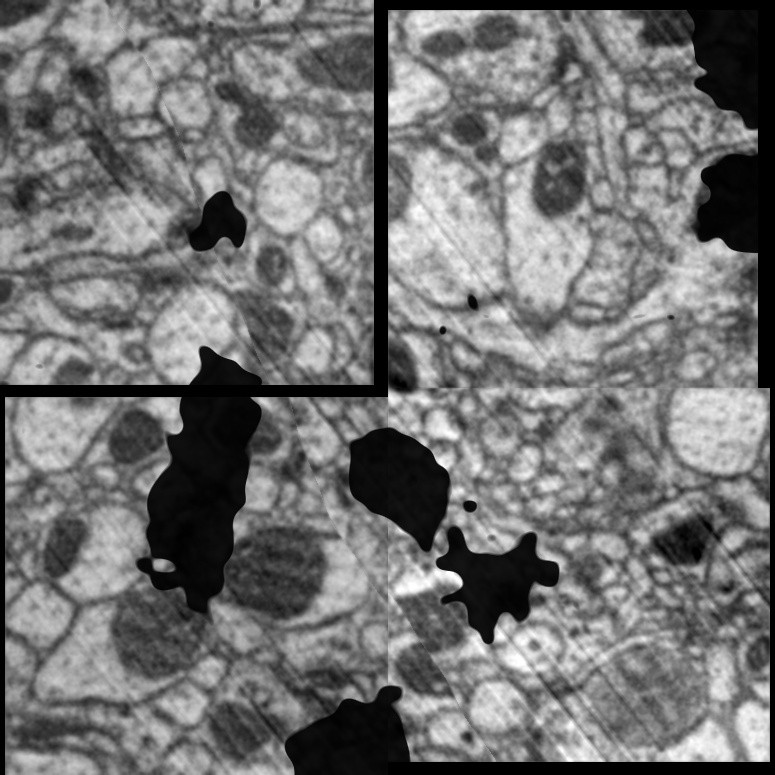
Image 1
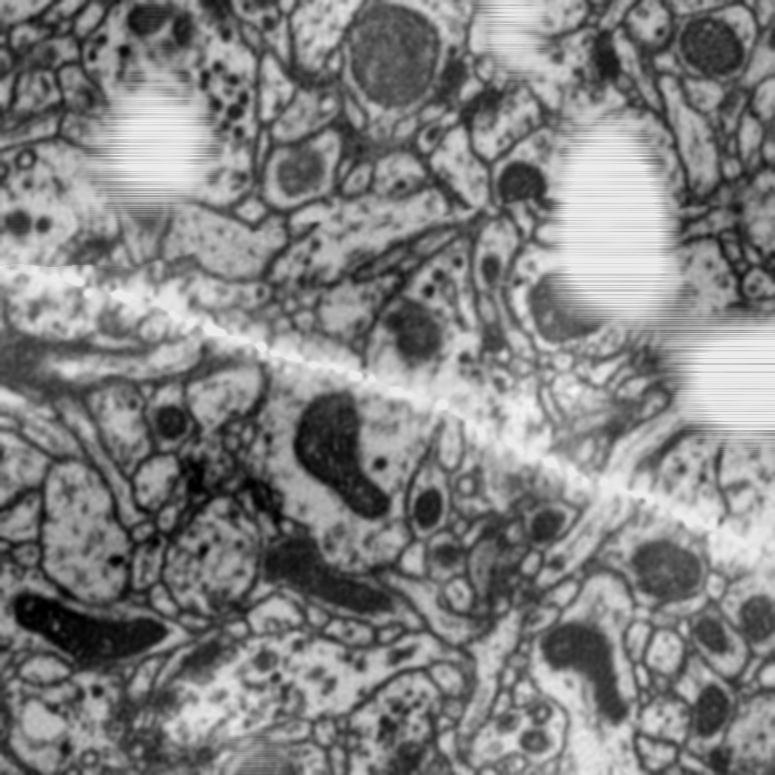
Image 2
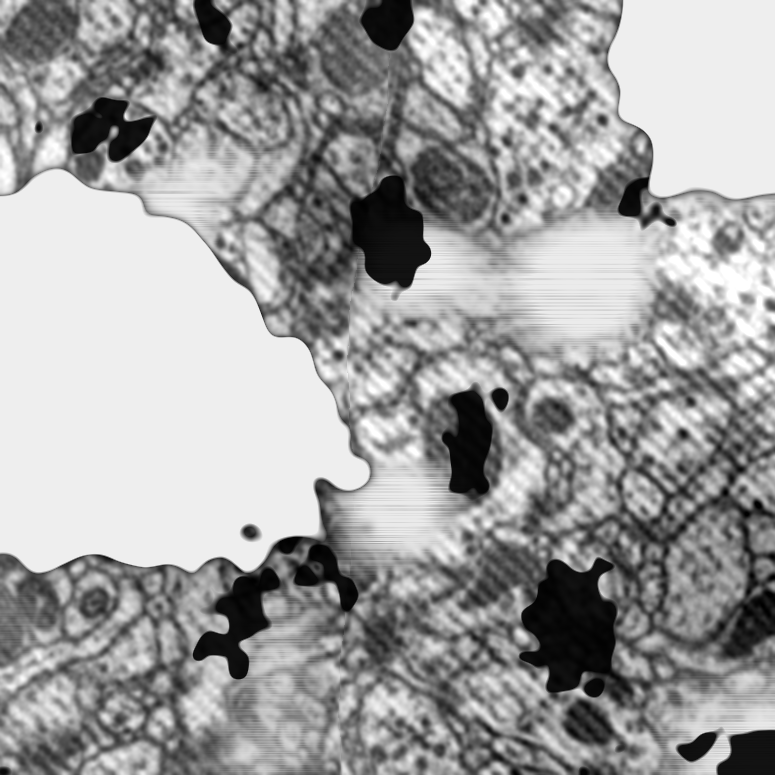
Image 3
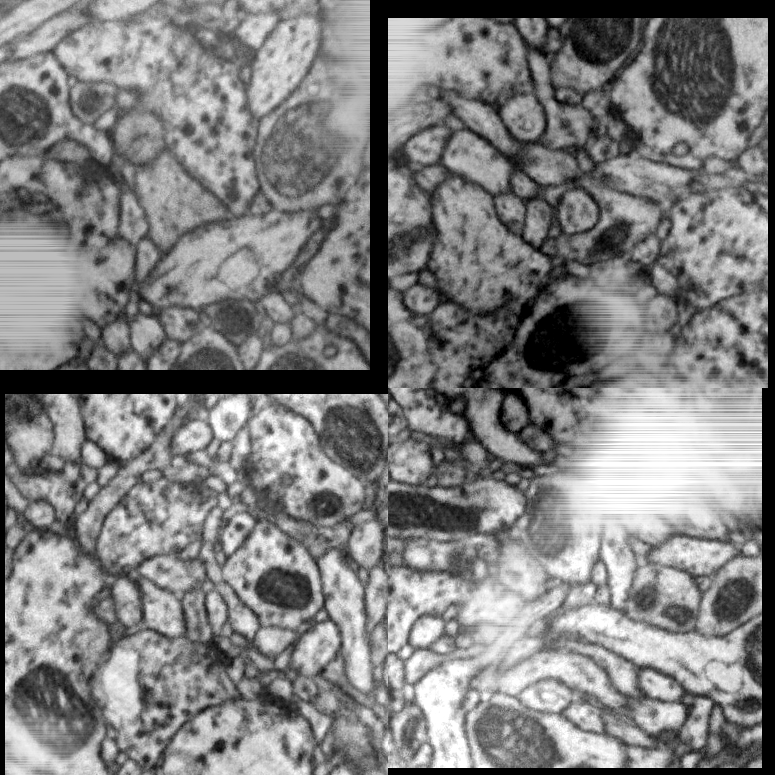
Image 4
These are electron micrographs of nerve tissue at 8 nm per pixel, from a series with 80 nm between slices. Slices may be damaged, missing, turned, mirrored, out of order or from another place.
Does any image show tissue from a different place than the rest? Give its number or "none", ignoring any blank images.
1

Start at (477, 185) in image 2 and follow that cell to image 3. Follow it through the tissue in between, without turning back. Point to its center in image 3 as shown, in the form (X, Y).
(273, 171)

